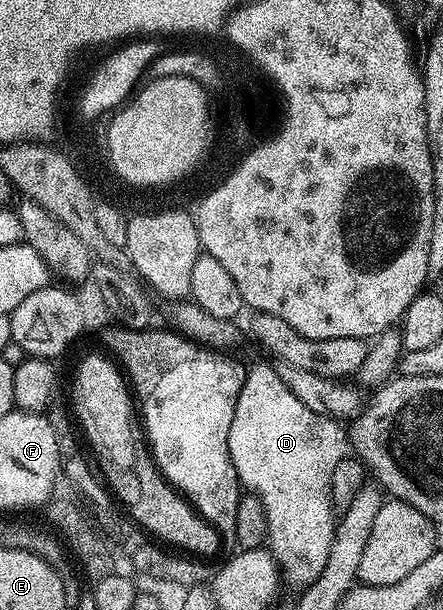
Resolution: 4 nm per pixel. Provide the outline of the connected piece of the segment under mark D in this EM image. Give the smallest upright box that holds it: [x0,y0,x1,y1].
[229,362,349,586]

